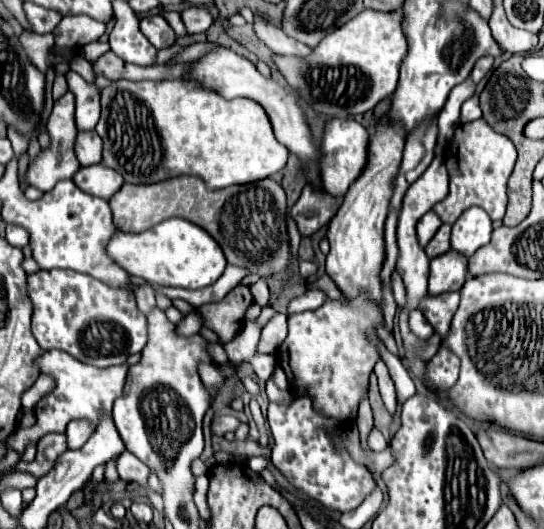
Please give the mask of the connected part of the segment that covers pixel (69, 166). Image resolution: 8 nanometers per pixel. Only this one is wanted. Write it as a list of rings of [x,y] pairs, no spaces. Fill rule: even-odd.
[[[67,91],[53,107],[53,113],[47,121],[47,133],[51,137],[51,145],[47,149],[41,149],[39,155],[31,161],[31,165],[27,167],[27,173],[25,173],[25,183],[29,187],[35,187],[39,191],[51,191],[55,187],[57,181],[61,179],[71,179],[77,169],[81,167],[75,159],[75,153],[73,153],[73,143],[75,143],[75,137],[77,137],[77,127],[75,127],[75,95],[71,91]]]

